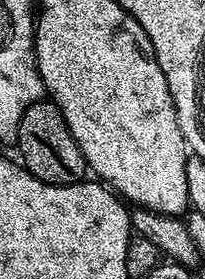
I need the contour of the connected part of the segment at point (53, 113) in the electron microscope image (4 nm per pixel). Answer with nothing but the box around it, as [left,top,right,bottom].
[17,98,88,184]

